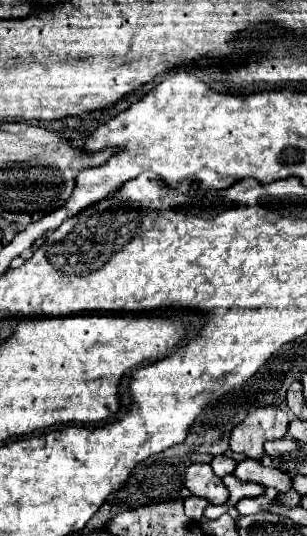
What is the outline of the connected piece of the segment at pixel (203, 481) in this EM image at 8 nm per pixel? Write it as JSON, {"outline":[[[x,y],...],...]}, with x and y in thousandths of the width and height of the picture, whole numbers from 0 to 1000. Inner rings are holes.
{"outline":[[[642,864],[642,868],[622,868],[609,875],[609,882],[603,882],[603,909],[622,916],[622,924],[668,927],[694,942],[726,942],[739,935],[739,927],[746,927],[739,909],[694,882],[687,868],[674,868],[674,864]]]}

